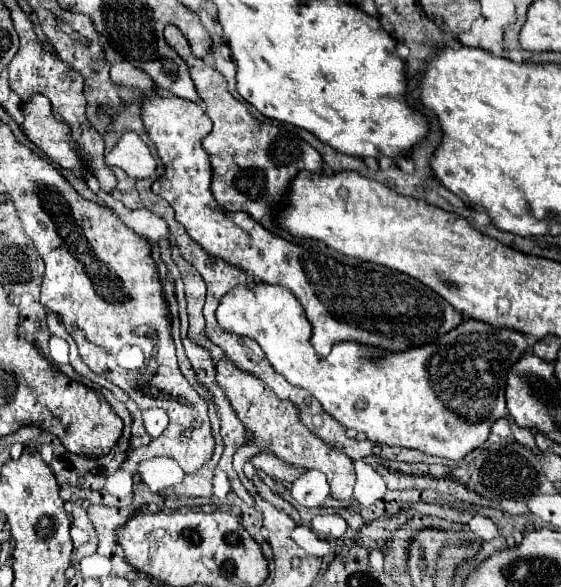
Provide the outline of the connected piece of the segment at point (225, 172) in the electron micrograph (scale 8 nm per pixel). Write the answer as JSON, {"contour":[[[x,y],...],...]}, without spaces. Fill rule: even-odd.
{"contour":[[[174,24],[166,26],[164,38],[166,44],[174,48],[178,56],[188,64],[196,92],[206,104],[206,114],[214,124],[210,134],[202,140],[202,148],[208,152],[212,164],[210,188],[214,200],[222,210],[242,210],[248,212],[254,220],[262,222],[264,226],[270,226],[272,214],[276,206],[284,200],[290,180],[296,176],[298,170],[320,172],[322,156],[314,148],[310,148],[310,144],[306,144],[300,136],[286,132],[280,126],[270,124],[268,130],[260,130],[260,122],[246,110],[246,106],[240,100],[236,100],[228,92],[226,78],[218,70],[206,66],[200,58],[194,58],[188,40]]]}

